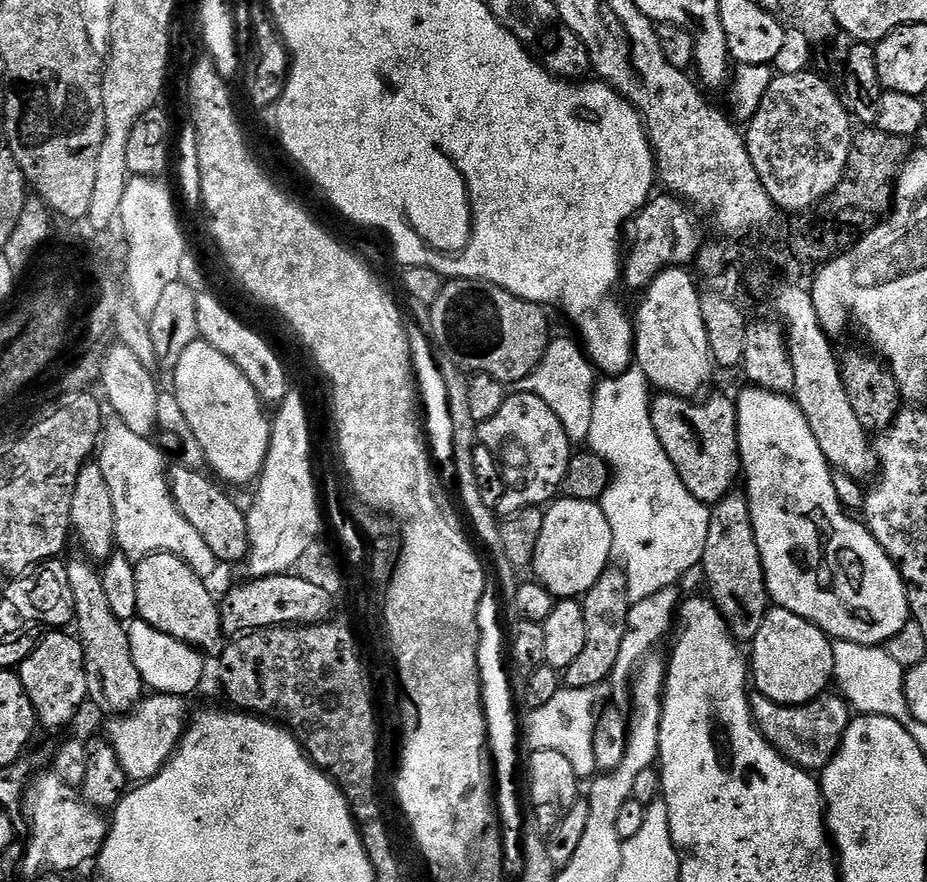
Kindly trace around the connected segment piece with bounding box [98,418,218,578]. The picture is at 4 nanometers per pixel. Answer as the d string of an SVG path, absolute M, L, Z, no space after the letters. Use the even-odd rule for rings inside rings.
M119 418L113 419L113 424L111 421L102 433L102 443L98 448L98 463L114 498L116 547L133 562L139 562L155 552L172 552L178 558L182 558L182 562L190 565L194 574L211 578L216 568L218 569L218 561L210 551L210 546L202 542L202 534L198 534L198 530L194 530L194 526L190 526L190 522L182 518L172 497L172 485L168 473L170 464L164 461L163 454L151 444L152 442L147 436L134 434L134 430L130 430L130 426L126 426Z

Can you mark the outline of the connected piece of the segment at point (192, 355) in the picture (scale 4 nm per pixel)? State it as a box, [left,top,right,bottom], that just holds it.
[174,338,272,485]

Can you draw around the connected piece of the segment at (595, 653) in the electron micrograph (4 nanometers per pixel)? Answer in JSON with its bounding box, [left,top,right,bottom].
[562,566,630,688]

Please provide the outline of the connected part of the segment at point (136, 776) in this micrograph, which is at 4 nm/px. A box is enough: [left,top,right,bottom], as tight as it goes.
[106,694,189,781]

